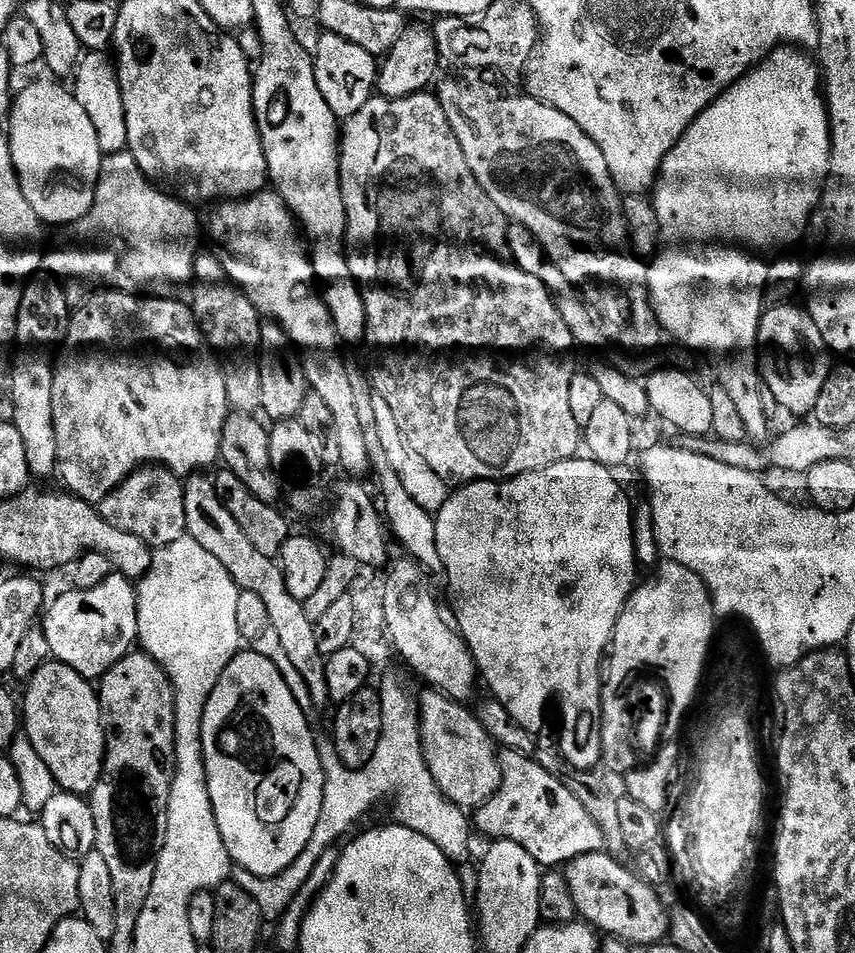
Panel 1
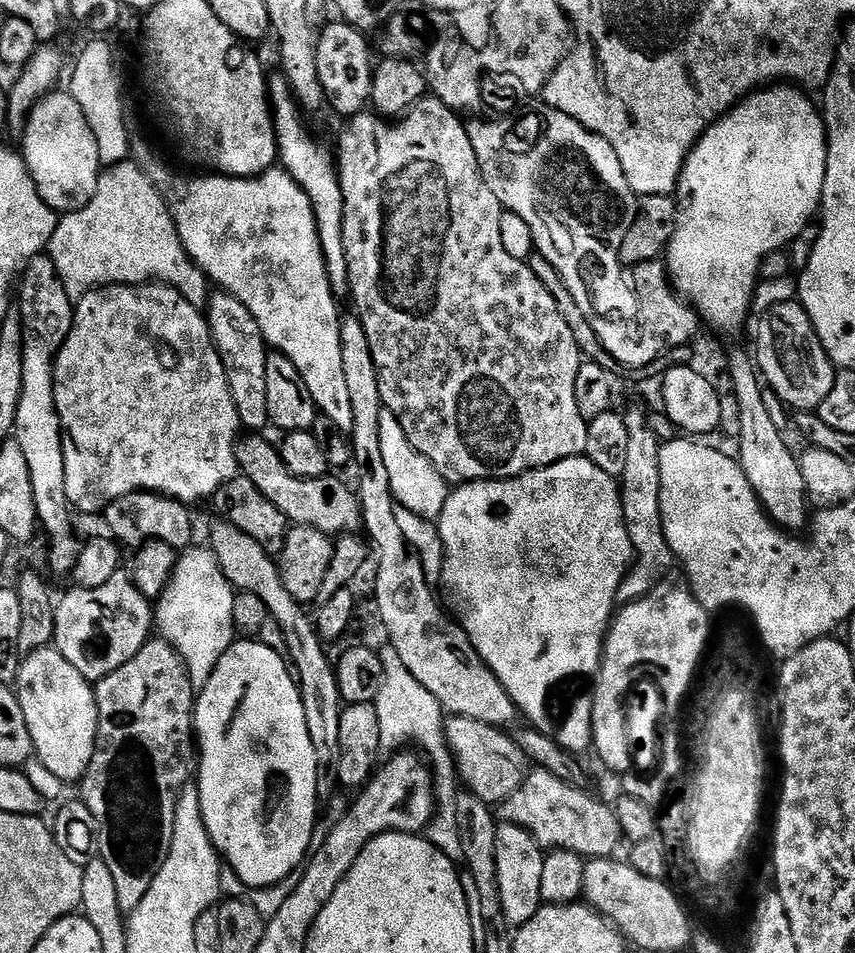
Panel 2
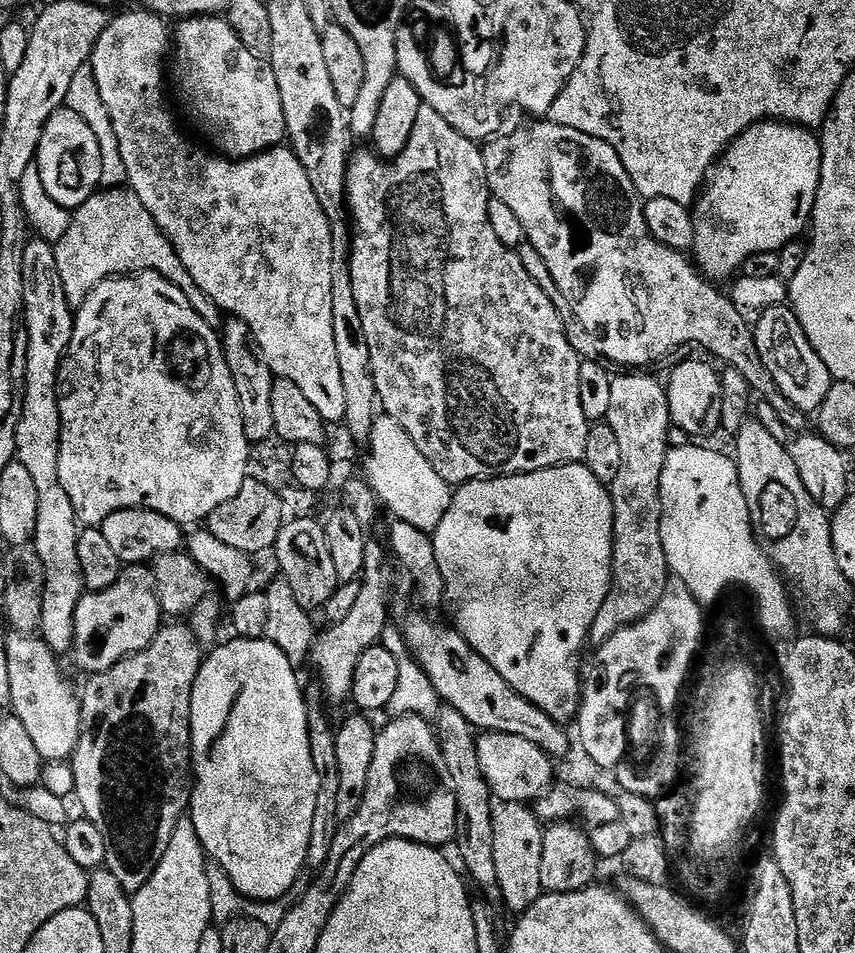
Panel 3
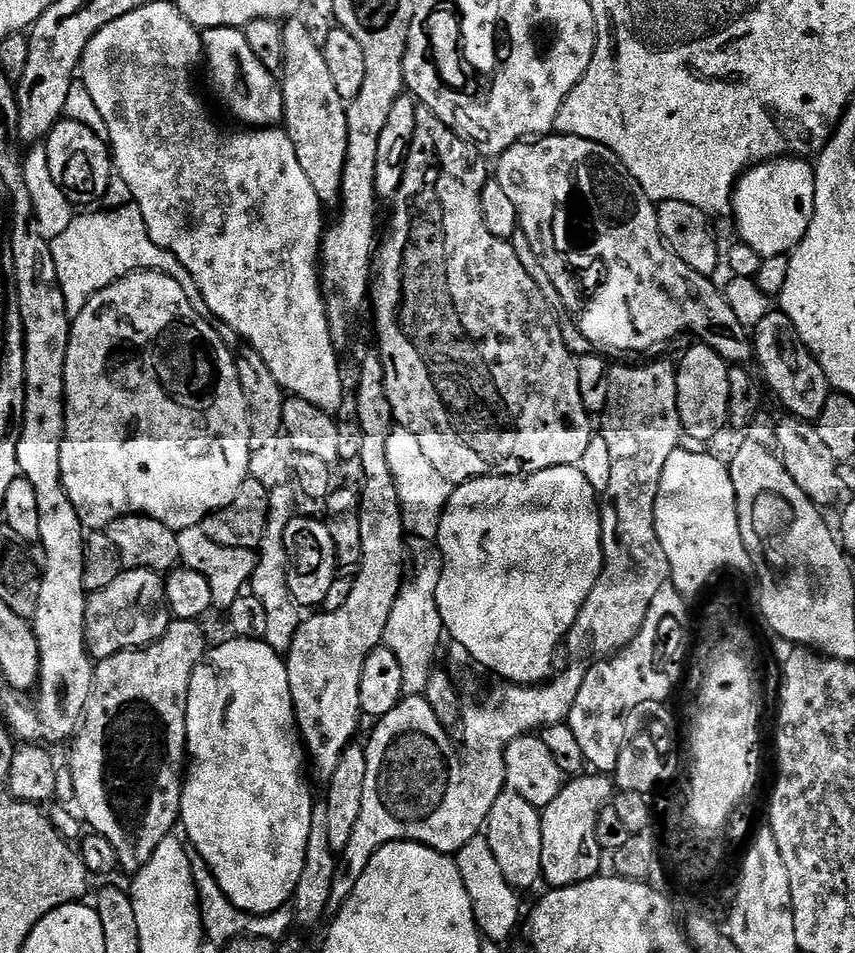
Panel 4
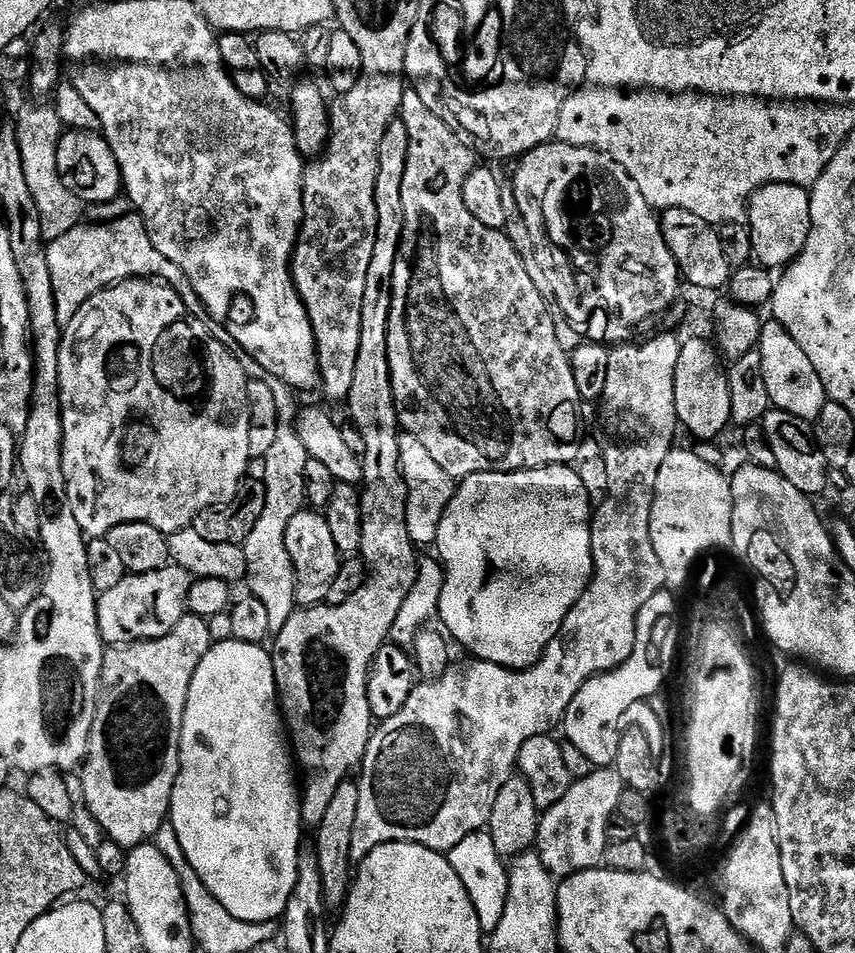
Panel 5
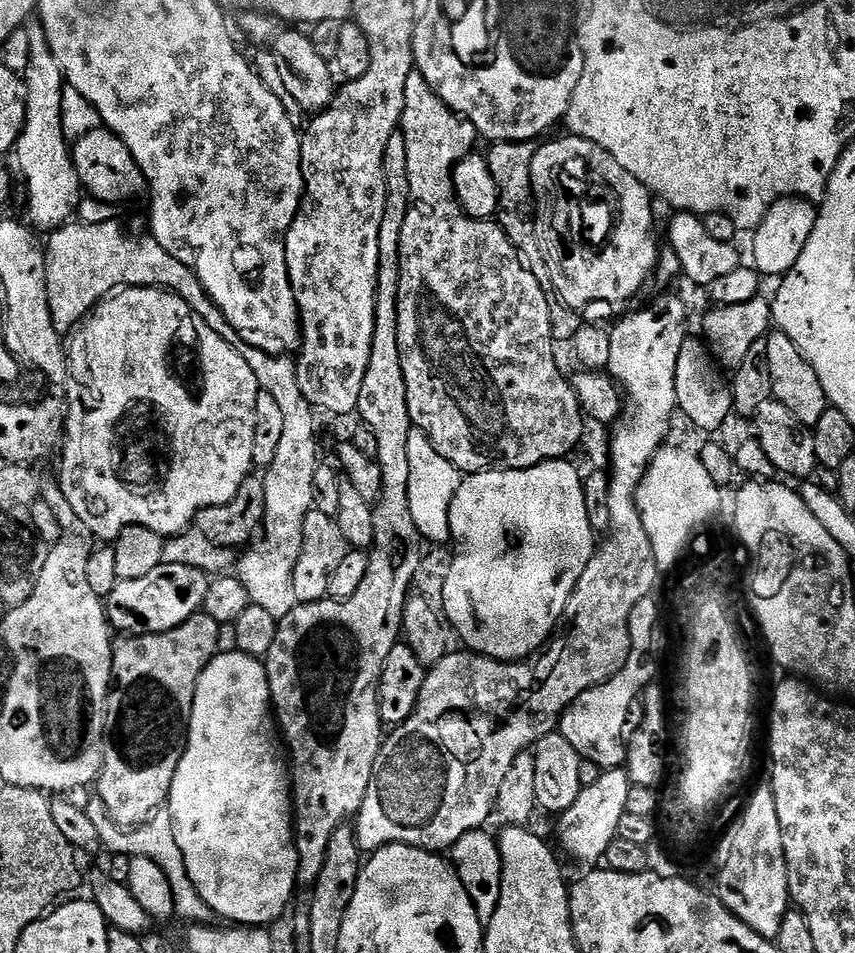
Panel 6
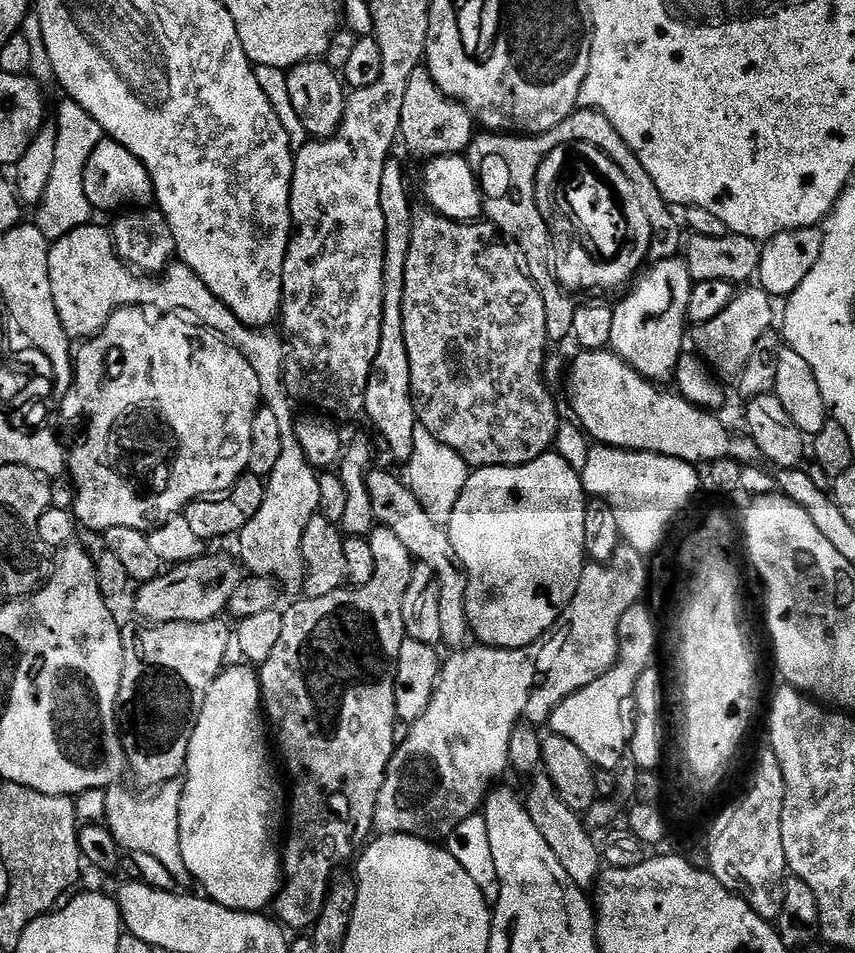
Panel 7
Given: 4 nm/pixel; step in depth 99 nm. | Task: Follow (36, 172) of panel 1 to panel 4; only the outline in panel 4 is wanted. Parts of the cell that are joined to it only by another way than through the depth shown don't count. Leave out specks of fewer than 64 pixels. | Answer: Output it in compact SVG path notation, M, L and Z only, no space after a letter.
M61 118L48 133L46 147L50 158L50 174L54 174L54 182L62 186L73 205L92 206L95 200L107 194L112 176L114 180L114 161L105 137L94 134L94 130L82 126L82 122Z

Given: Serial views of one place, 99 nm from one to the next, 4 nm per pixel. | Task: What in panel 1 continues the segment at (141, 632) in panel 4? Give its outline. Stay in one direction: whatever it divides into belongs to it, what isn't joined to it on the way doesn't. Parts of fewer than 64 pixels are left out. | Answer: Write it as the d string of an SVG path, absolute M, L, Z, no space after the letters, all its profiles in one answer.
M111 574L94 589L76 589L63 595L43 613L42 627L53 661L70 666L70 670L82 674L89 682L99 681L137 647L138 606L133 581Z

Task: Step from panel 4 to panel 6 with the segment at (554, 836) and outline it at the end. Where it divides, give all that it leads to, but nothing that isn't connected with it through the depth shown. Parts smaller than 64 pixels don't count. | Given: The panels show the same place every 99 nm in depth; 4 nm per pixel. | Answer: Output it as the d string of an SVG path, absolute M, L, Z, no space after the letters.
M609 768L602 772L598 782L594 782L594 786L581 788L578 798L574 798L574 806L570 806L570 810L559 813L560 825L557 826L556 832L560 835L560 844L574 859L588 864L584 866L595 865L592 864L595 860L603 861L606 846L610 846L610 842L614 842L614 838L618 836L618 822L621 820L622 814L626 812L626 798L630 795L632 786L633 782L624 768Z

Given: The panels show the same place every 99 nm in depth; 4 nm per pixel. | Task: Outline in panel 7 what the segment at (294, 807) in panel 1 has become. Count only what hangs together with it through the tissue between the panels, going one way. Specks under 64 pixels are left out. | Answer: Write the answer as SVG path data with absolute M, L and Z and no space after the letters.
M225 667L217 676L216 681L210 686L206 698L200 707L200 713L196 715L196 725L190 738L190 750L188 751L188 763L186 765L186 777L183 781L184 797L180 807L180 845L182 846L182 862L186 862L186 870L193 881L204 887L203 895L214 903L228 907L231 911L263 913L268 904L276 899L276 893L280 891L282 883L282 844L276 835L282 832L282 800L280 804L280 784L276 781L276 772L272 769L272 756L268 753L270 740L266 735L266 720L262 715L260 703L260 677L251 667L244 668Z

